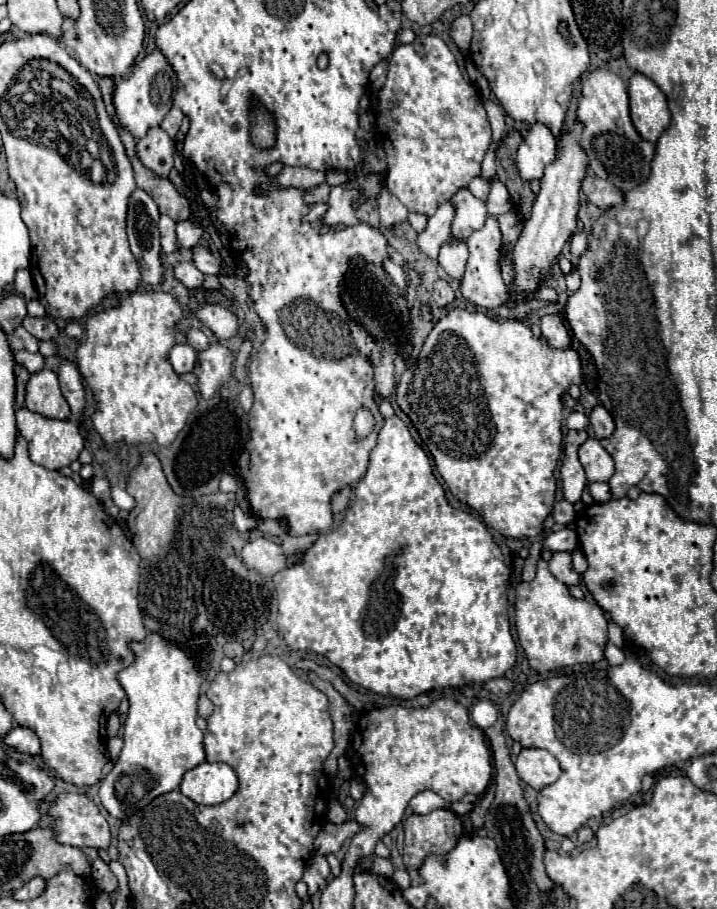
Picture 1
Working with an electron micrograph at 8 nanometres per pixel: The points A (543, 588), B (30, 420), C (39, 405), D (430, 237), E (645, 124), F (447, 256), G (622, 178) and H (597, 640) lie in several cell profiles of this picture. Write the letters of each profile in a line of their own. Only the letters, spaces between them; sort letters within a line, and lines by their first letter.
A H
B
C
D
E
F
G

